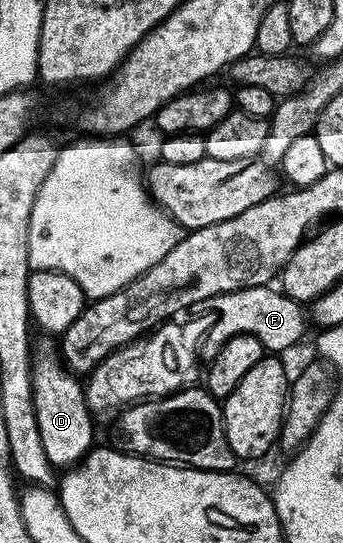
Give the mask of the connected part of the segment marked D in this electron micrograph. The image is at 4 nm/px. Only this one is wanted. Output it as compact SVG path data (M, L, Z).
M45 349L33 358L33 394L35 395L35 419L39 419L39 436L43 439L43 451L54 467L72 467L94 448L93 420L89 402L85 400L82 382L77 382L69 369L63 367L58 350Z

